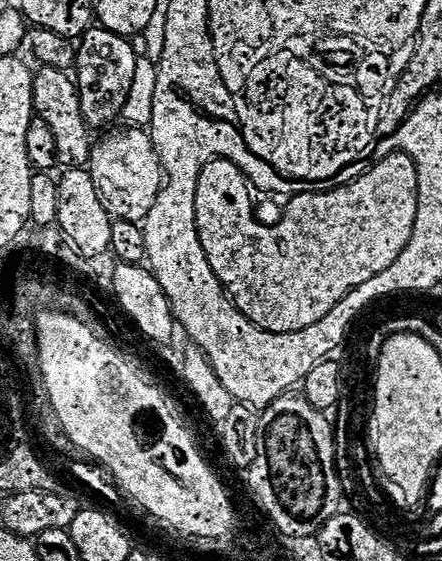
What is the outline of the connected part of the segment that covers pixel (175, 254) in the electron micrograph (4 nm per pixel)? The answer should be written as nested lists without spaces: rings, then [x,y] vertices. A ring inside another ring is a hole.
[[[173,169],[170,173],[168,170],[167,177],[168,180],[170,177],[173,184],[179,186],[173,191],[164,190],[155,205],[151,205],[151,213],[147,213],[143,224],[144,258],[149,259],[149,263],[147,262],[148,270],[152,271],[155,281],[159,281],[159,285],[173,310],[176,324],[180,328],[182,326],[186,333],[193,338],[191,339],[192,344],[205,353],[211,347],[211,344],[209,345],[209,330],[212,327],[217,331],[231,331],[227,333],[238,335],[243,332],[243,327],[247,327],[249,318],[243,315],[239,308],[233,304],[233,300],[229,298],[225,288],[215,277],[215,273],[207,261],[207,253],[203,253],[203,245],[199,241],[199,233],[197,232],[197,214],[195,213],[198,172],[196,170]]]

